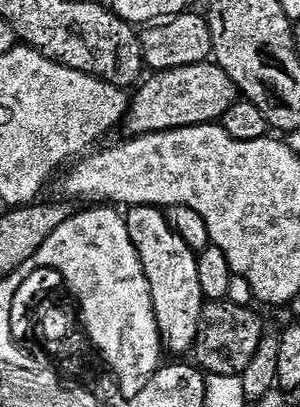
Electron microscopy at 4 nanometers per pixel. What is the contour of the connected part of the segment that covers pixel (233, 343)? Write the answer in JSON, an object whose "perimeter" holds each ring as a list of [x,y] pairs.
{"perimeter":[[[207,301],[202,307],[202,314],[198,317],[198,330],[194,334],[192,355],[194,362],[202,370],[207,370],[207,375],[220,377],[232,377],[241,375],[254,354],[258,351],[258,341],[262,335],[262,328],[258,324],[258,318],[250,310],[241,310],[238,306],[228,306],[221,301]]]}

